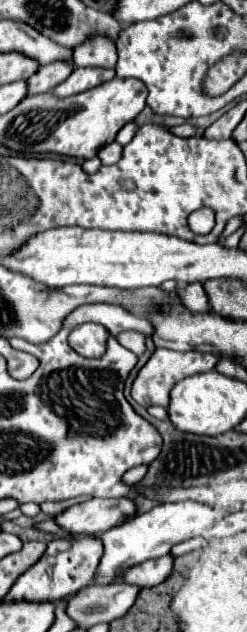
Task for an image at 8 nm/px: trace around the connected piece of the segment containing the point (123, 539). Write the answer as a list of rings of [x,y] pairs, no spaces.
[[[161,503],[157,507],[153,507],[151,511],[137,515],[109,531],[105,531],[99,539],[103,543],[103,557],[99,563],[99,571],[97,571],[97,579],[95,583],[99,583],[99,575],[103,575],[105,579],[113,579],[119,571],[139,565],[147,559],[157,559],[163,557],[171,551],[173,545],[191,539],[195,535],[201,535],[205,529],[209,529],[217,519],[221,519],[225,515],[225,511],[201,505],[201,503],[185,503],[185,505],[173,505],[173,503]]]

